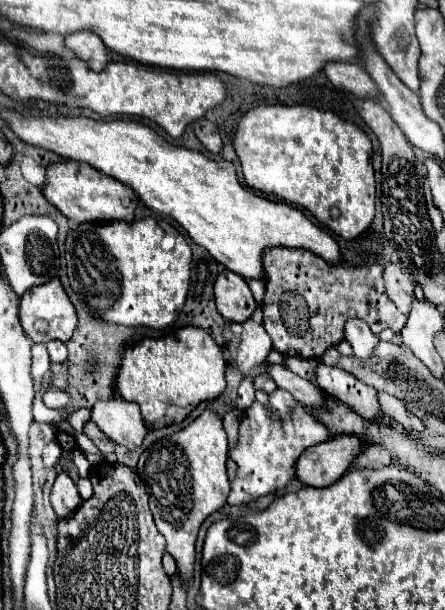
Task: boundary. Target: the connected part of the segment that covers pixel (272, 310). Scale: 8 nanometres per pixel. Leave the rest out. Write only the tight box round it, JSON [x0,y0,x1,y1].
[264,247,406,359]

